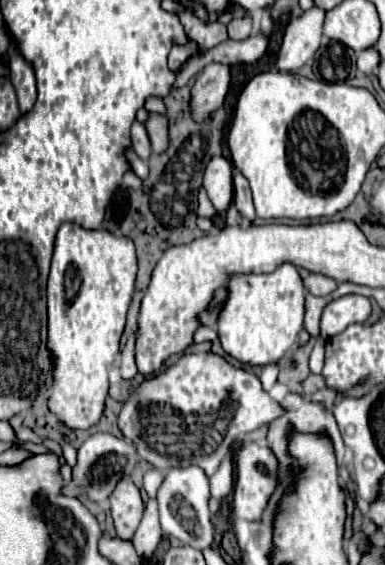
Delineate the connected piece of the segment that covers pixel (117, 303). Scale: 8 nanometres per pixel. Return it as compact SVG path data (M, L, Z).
M64 223L60 227L46 286L47 346L54 359L54 385L48 395L48 409L68 429L90 429L100 421L104 413L108 395L108 369L120 353L120 337L126 327L126 315L132 301L134 283L136 253L134 243L128 237L114 237L104 229L88 231L76 223Z

